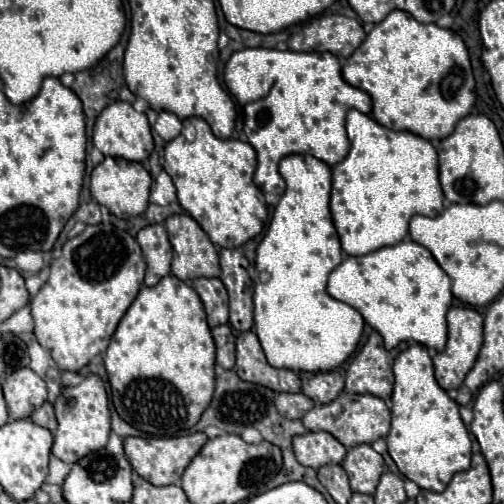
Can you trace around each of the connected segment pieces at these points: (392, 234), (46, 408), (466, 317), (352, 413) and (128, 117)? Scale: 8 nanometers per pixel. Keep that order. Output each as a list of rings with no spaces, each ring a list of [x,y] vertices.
[[[351,109],[347,113],[347,135],[351,141],[349,155],[333,167],[333,191],[331,191],[331,215],[339,233],[341,247],[347,255],[367,255],[387,245],[397,245],[407,235],[407,225],[413,215],[437,217],[443,211],[443,191],[439,185],[437,151],[435,147],[413,133],[391,131],[381,127],[369,115]]]
[[[43,403],[41,407],[37,407],[31,417],[29,417],[35,425],[41,425],[45,429],[49,429],[51,433],[55,433],[55,427],[57,427],[57,421],[55,421],[55,415],[53,415],[53,407],[51,403]]]
[[[451,307],[447,313],[447,327],[449,327],[449,335],[447,335],[447,347],[445,351],[437,353],[433,357],[433,365],[435,365],[435,379],[439,383],[441,389],[457,389],[465,375],[469,373],[469,369],[475,363],[475,357],[481,349],[483,343],[483,319],[481,315],[471,309],[471,307]]]
[[[341,393],[337,399],[333,399],[327,405],[317,405],[307,415],[303,415],[303,425],[309,431],[327,431],[331,433],[341,445],[355,447],[361,443],[373,443],[377,439],[387,437],[389,433],[389,421],[391,421],[391,411],[387,409],[385,401],[373,395],[353,395],[353,393]]]
[[[115,101],[107,105],[93,127],[93,145],[109,157],[121,157],[127,161],[143,161],[149,157],[153,151],[153,137],[151,137],[151,127],[145,117],[145,113],[139,113],[131,107],[131,103],[125,101]]]

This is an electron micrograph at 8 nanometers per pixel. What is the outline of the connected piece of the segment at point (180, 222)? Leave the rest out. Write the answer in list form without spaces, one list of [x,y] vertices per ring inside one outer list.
[[[173,215],[165,223],[173,245],[171,273],[181,281],[219,277],[219,255],[199,223],[189,215]]]

